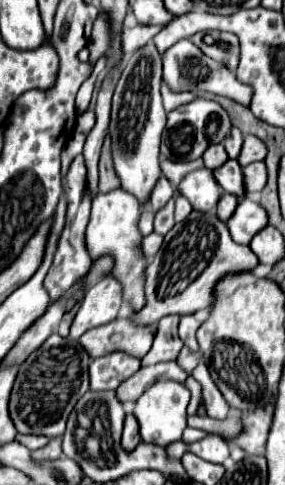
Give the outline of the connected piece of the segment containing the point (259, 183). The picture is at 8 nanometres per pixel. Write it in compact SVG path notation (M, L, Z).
M263 160L245 166L243 174L245 174L245 190L247 190L247 194L255 194L255 192L261 192L265 188L267 166L265 166Z

